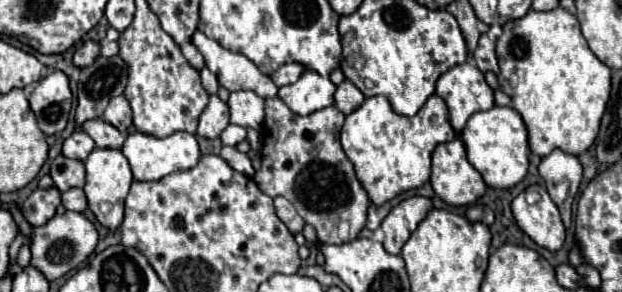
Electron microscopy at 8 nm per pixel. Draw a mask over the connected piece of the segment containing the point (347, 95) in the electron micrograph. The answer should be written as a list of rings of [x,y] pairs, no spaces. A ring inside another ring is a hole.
[[[344,80],[342,84],[336,86],[334,92],[334,106],[342,112],[342,114],[352,114],[360,104],[364,102],[364,94],[348,80]]]

